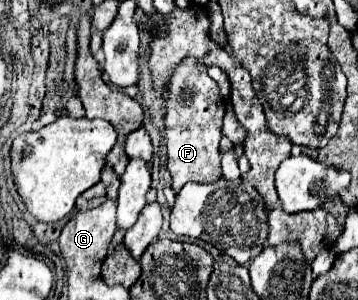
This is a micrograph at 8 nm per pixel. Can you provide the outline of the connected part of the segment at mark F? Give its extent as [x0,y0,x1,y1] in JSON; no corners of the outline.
[165,59,225,193]

